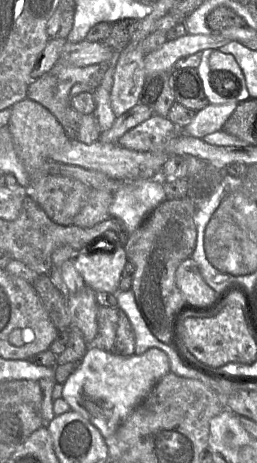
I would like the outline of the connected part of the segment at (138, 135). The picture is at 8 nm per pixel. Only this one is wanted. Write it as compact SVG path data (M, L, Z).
M153 114L122 135L117 145L133 151L165 153L165 143L180 130L168 117Z

